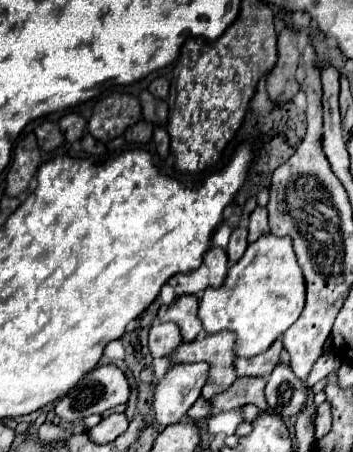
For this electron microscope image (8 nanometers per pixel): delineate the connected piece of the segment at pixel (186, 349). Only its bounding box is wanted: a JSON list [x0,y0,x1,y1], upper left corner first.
[169,332,235,400]

